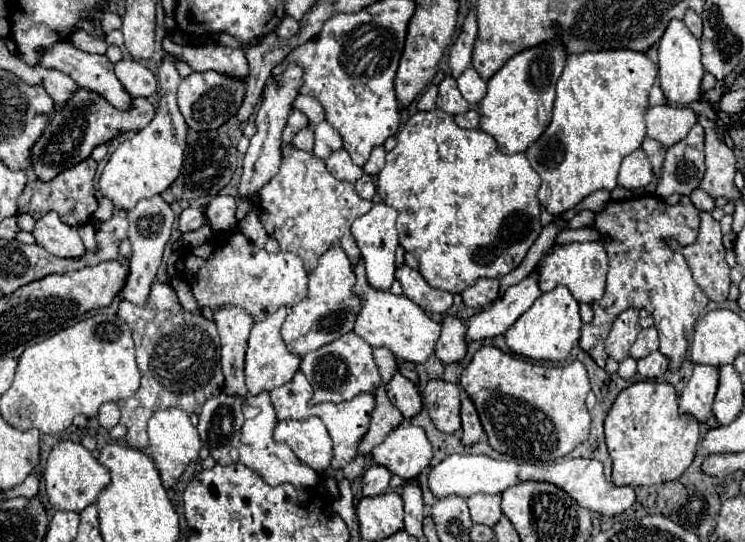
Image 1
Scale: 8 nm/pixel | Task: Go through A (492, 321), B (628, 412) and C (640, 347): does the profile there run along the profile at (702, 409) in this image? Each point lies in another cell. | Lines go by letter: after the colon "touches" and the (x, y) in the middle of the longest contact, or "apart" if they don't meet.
A: apart
B: touches (689, 415)
C: apart

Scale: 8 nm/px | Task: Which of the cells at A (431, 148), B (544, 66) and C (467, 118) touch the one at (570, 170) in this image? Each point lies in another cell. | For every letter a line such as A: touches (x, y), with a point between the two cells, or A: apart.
A: touches (539, 176)
B: touches (552, 106)
C: apart

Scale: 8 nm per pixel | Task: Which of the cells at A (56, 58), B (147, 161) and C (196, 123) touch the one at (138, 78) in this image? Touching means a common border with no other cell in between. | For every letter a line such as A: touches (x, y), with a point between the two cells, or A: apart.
A: touches (121, 82)
B: touches (157, 83)
C: apart

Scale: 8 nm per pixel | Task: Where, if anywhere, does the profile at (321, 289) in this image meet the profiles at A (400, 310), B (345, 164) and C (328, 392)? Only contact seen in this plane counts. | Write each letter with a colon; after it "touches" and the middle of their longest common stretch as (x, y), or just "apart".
A: touches (356, 297)
B: apart
C: touches (327, 343)

